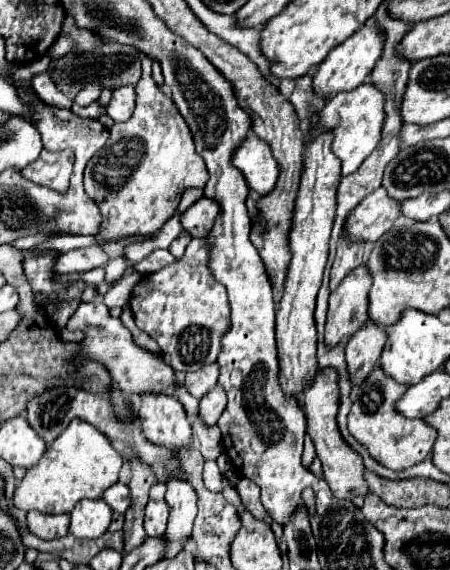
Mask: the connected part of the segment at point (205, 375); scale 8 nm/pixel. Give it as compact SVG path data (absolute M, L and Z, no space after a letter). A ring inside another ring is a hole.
M216 363L206 365L194 373L186 373L188 393L194 395L196 399L202 399L206 393L210 393L210 389L214 389L214 383L218 381L218 373L220 373L220 367Z

